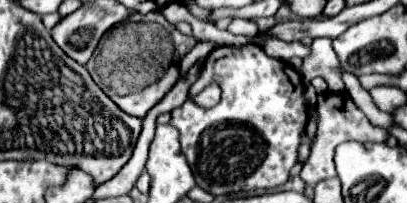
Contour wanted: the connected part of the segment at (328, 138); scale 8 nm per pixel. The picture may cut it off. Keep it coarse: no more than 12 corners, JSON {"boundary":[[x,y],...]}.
{"boundary":[[348,92],[318,94],[312,154],[300,178],[334,178],[334,148],[386,142]]}

